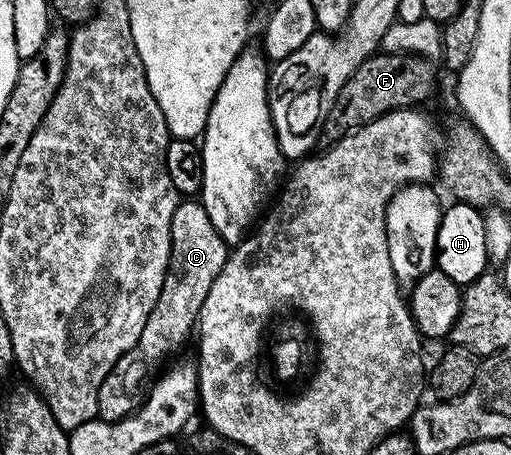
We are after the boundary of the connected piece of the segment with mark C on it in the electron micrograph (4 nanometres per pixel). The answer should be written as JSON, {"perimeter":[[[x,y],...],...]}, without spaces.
{"perimeter":[[[195,198],[180,199],[171,223],[171,264],[167,267],[167,277],[161,286],[161,294],[153,310],[147,315],[145,330],[141,330],[141,338],[137,338],[137,346],[133,346],[133,350],[126,352],[113,366],[105,382],[101,382],[101,390],[97,394],[98,419],[123,420],[143,403],[149,381],[164,367],[163,359],[173,355],[190,336],[192,339],[199,322],[199,311],[205,302],[205,297],[209,295],[209,286],[213,286],[213,278],[221,274],[228,255],[229,247],[217,232],[217,227],[213,226],[213,222],[209,222],[209,214],[205,214],[205,206],[202,202]]]}

